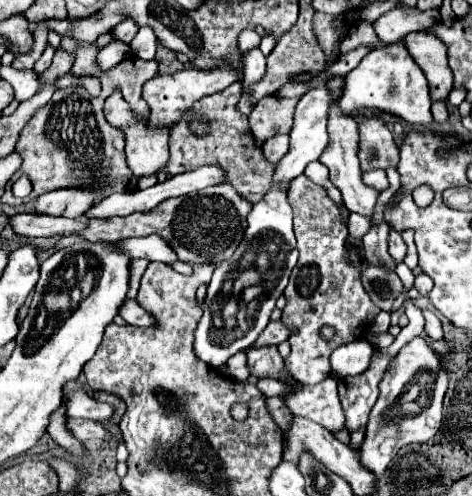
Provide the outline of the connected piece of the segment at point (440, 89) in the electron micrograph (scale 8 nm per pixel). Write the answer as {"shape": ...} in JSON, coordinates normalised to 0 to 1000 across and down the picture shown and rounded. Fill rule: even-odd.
{"shape":[[[864,67],[856,75],[856,91],[907,159],[915,208],[945,204],[958,179],[958,143],[945,119],[945,95],[932,79],[907,67]]]}

